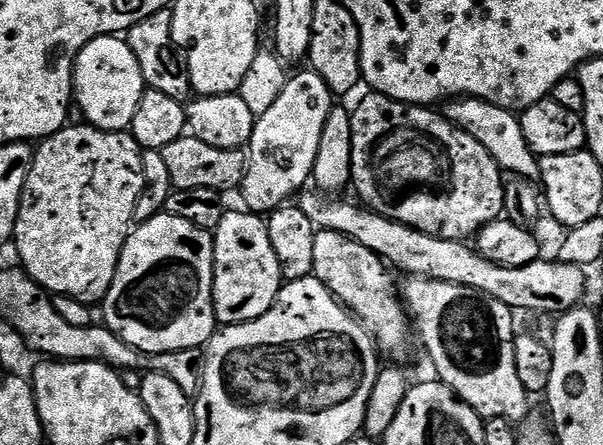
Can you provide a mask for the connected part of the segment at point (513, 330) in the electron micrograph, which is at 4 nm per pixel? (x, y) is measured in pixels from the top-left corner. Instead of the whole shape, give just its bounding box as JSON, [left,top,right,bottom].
[402,278,530,422]

